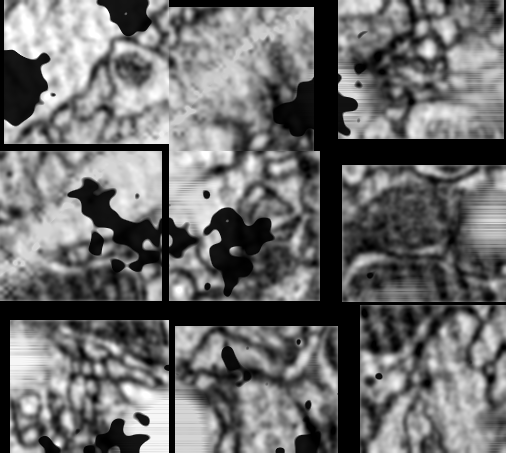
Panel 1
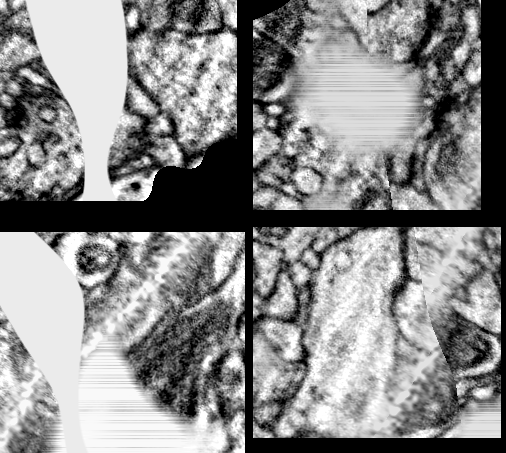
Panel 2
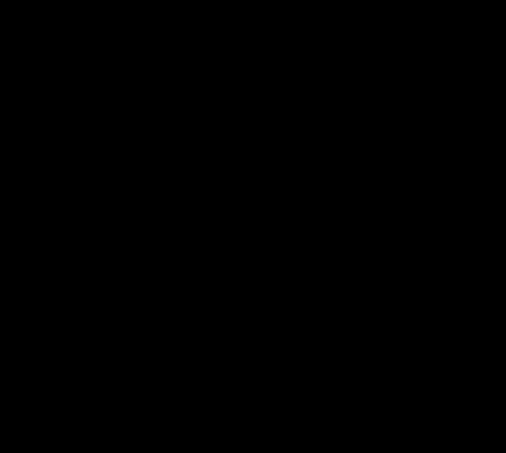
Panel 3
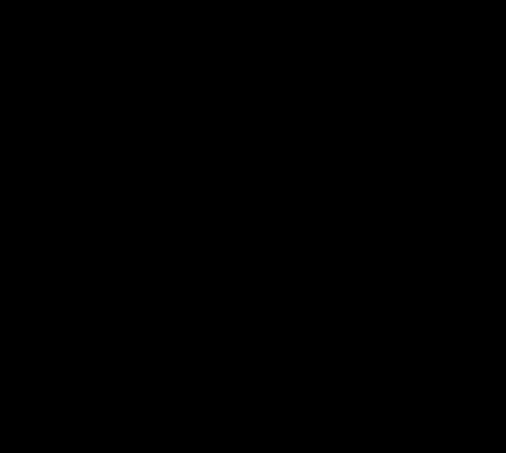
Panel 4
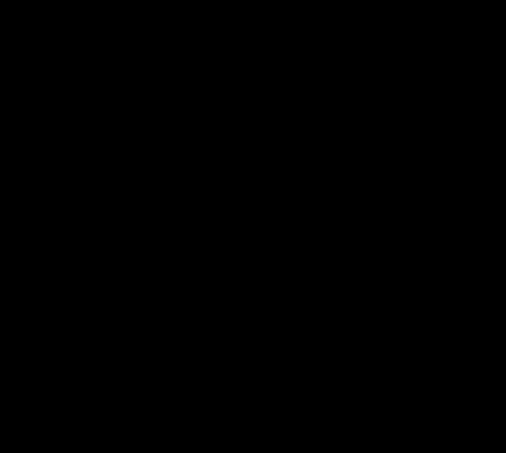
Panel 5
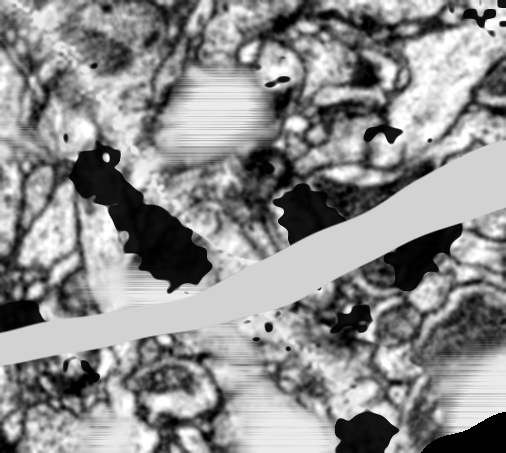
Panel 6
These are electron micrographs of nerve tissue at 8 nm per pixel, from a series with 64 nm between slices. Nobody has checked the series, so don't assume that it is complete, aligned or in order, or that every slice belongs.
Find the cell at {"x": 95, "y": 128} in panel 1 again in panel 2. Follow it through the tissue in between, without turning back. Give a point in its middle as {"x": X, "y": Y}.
{"x": 283, "y": 303}

